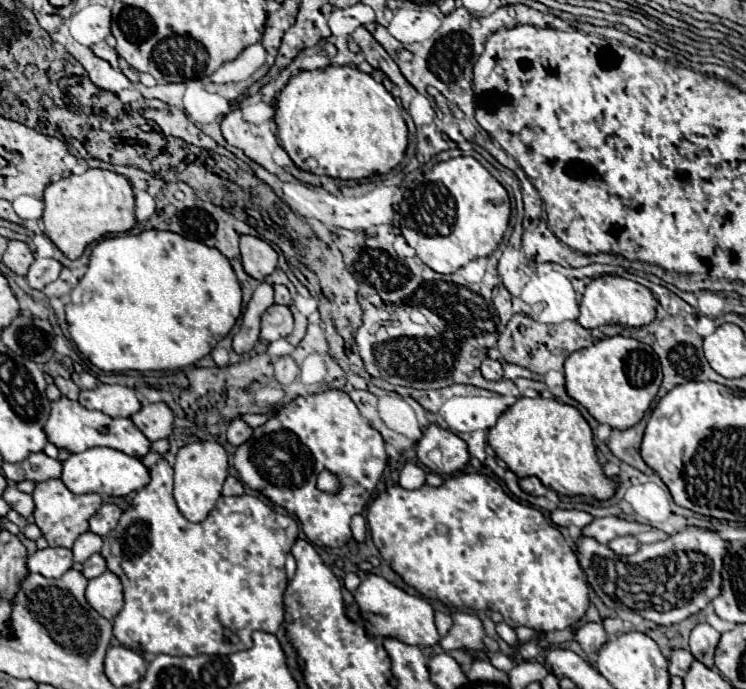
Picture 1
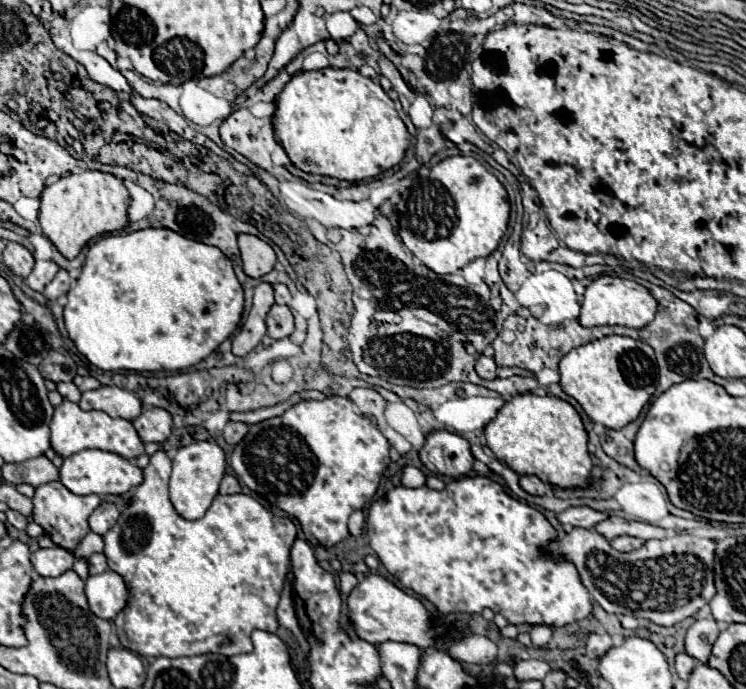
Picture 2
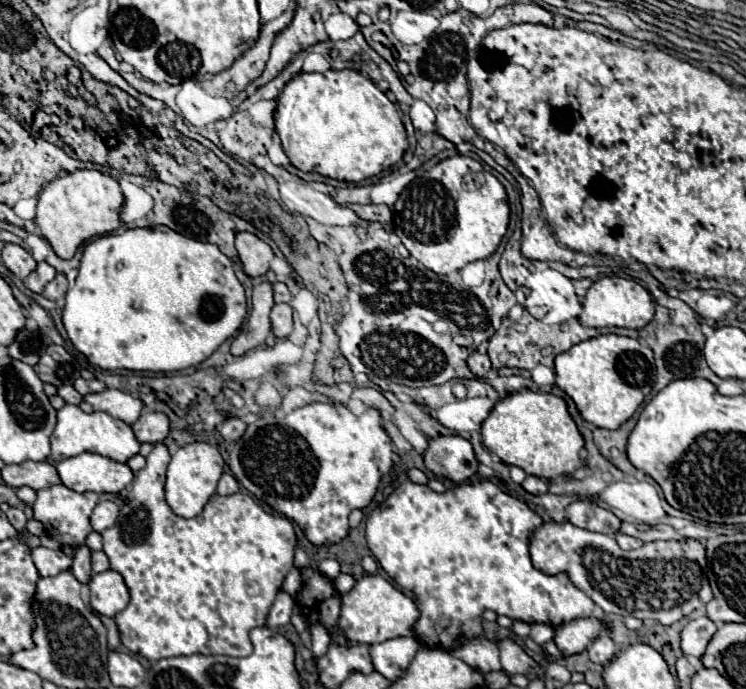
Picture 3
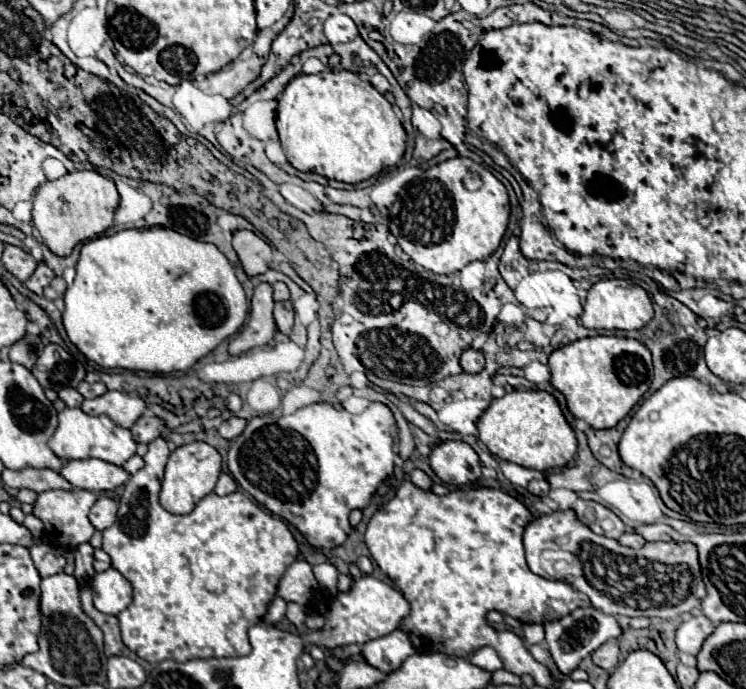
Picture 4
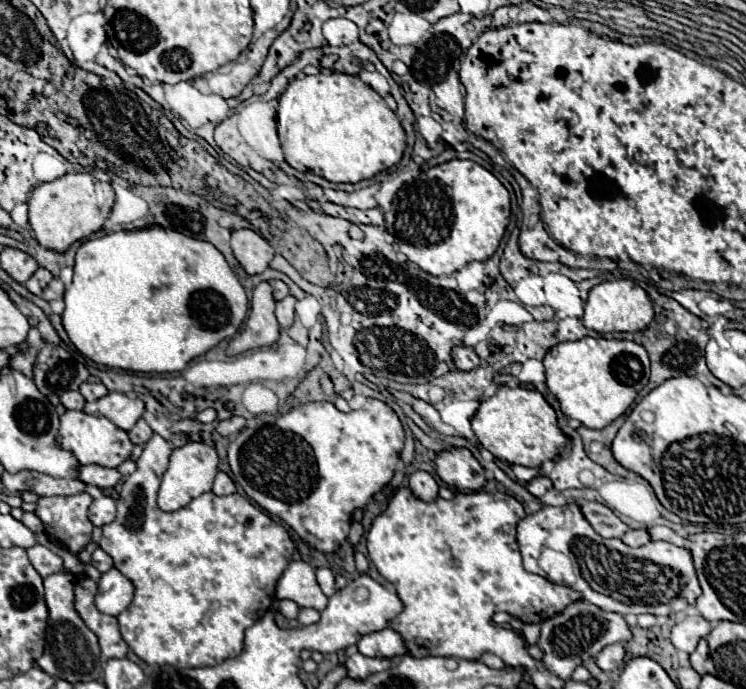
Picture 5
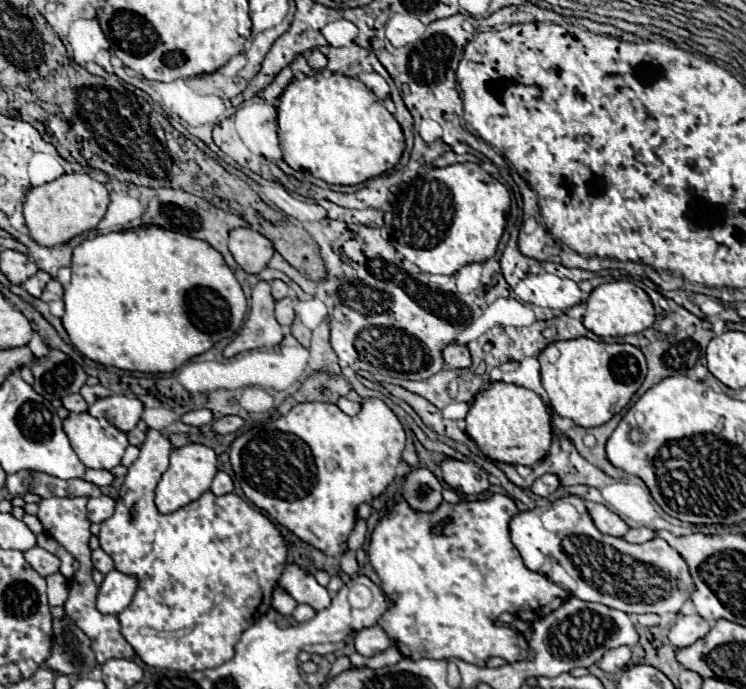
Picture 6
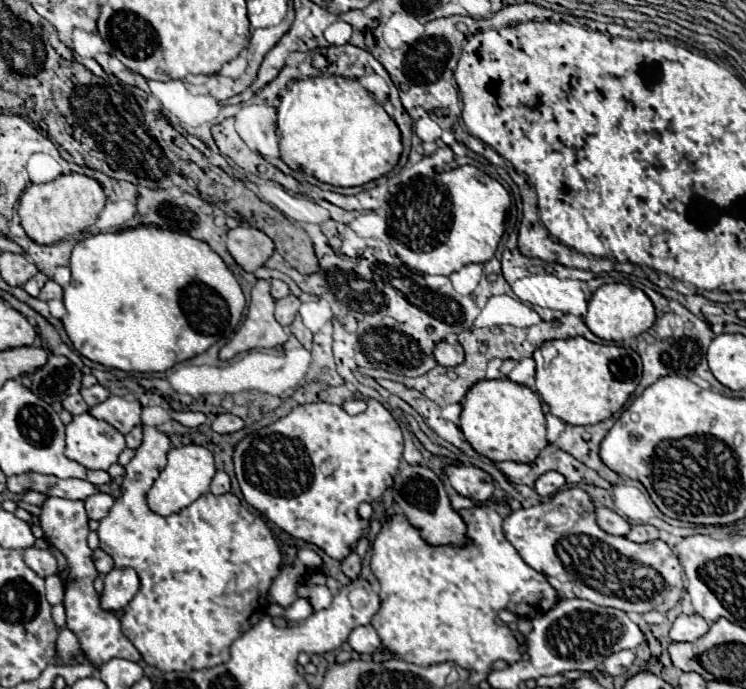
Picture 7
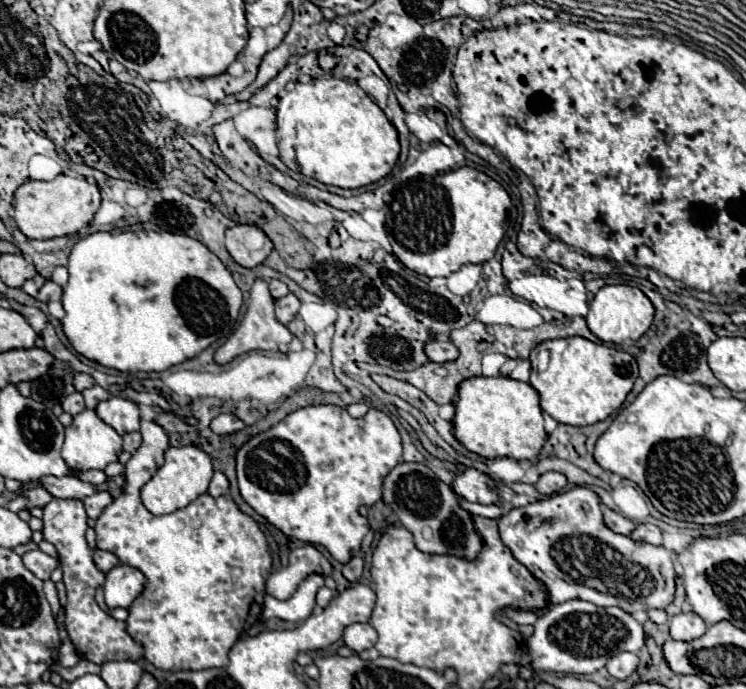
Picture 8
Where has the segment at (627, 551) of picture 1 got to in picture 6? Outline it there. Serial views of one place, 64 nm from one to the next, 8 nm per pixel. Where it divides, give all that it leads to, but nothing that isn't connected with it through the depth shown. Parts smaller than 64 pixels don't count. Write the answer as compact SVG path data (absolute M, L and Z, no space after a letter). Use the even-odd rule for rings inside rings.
M632 528L632 530L628 530L626 532L626 536L624 536L624 540L626 542L630 542L630 544L644 544L644 542L648 542L648 540L652 540L654 538L654 530L650 530L650 528Z

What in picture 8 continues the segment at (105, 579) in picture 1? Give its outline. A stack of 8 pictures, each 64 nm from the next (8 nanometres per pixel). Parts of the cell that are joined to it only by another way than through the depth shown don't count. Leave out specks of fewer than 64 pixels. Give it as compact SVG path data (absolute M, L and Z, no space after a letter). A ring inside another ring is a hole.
M118 564L106 574L104 582L104 598L108 608L128 608L134 598L144 590L144 576L140 570L132 566Z

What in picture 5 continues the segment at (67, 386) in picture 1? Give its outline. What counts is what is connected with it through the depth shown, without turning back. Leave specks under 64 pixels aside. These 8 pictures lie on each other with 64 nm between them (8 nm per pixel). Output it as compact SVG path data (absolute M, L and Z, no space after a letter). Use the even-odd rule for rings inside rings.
M66 390L62 396L60 396L60 402L68 408L68 410L82 410L86 400L80 392L72 392L72 390Z

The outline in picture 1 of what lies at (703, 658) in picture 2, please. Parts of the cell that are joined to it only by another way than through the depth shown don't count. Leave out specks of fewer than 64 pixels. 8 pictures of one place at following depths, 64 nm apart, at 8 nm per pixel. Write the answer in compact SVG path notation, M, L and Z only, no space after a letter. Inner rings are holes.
M698 624L690 634L690 652L704 666L714 668L714 652L720 642L720 634L710 624Z

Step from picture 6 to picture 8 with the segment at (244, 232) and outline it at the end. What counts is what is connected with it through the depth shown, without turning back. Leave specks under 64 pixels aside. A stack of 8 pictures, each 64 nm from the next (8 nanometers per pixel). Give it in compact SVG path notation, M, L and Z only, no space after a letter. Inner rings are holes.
M236 224L226 230L226 248L230 256L244 268L256 268L272 252L272 240L258 228L248 224Z

